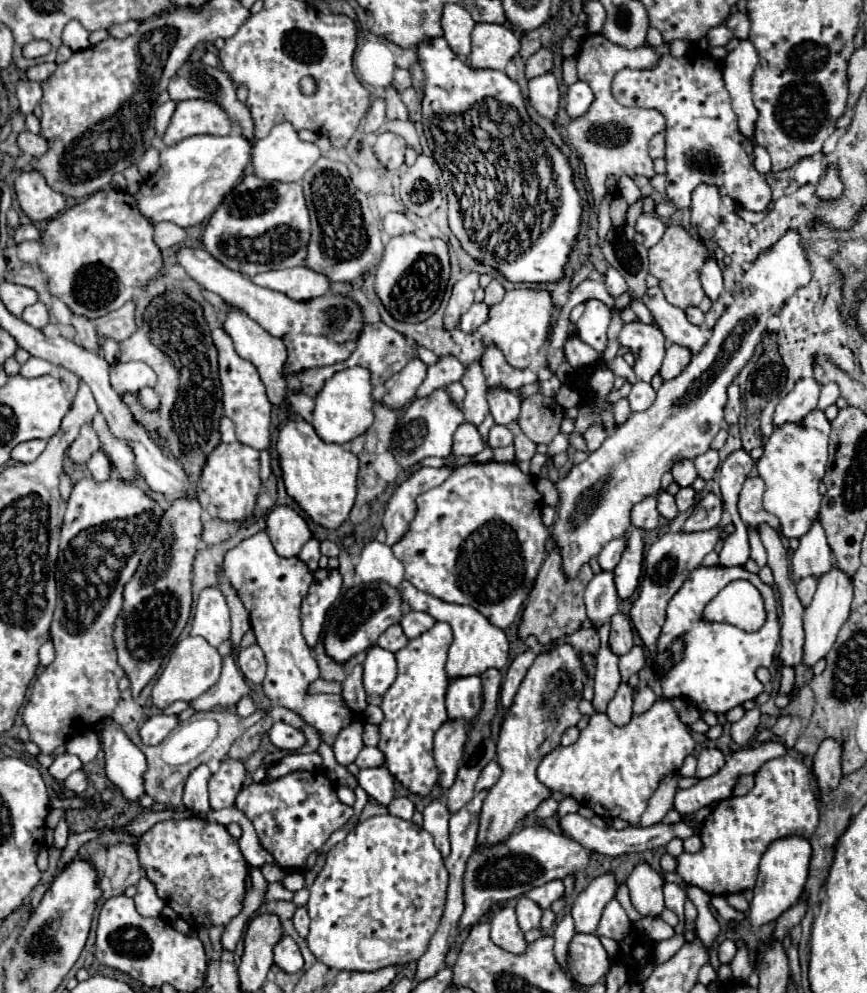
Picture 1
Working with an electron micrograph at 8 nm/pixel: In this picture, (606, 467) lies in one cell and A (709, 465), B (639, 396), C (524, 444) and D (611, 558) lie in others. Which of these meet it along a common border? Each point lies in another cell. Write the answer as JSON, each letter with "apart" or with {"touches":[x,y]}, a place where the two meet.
{"A":{"touches":[702,453]},"B":{"touches":[648,407]},"C":"apart","D":{"touches":[608,542]}}

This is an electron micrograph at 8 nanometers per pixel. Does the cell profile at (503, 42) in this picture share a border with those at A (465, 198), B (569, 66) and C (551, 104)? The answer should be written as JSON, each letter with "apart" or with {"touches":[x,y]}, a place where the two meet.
{"A":{"touches":[482,68]},"B":"apart","C":"apart"}

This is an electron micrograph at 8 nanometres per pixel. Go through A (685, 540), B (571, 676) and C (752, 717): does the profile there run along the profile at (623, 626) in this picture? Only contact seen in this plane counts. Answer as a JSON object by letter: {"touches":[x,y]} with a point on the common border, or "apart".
{"A":{"touches":[631,621]},"B":"apart","C":"apart"}

